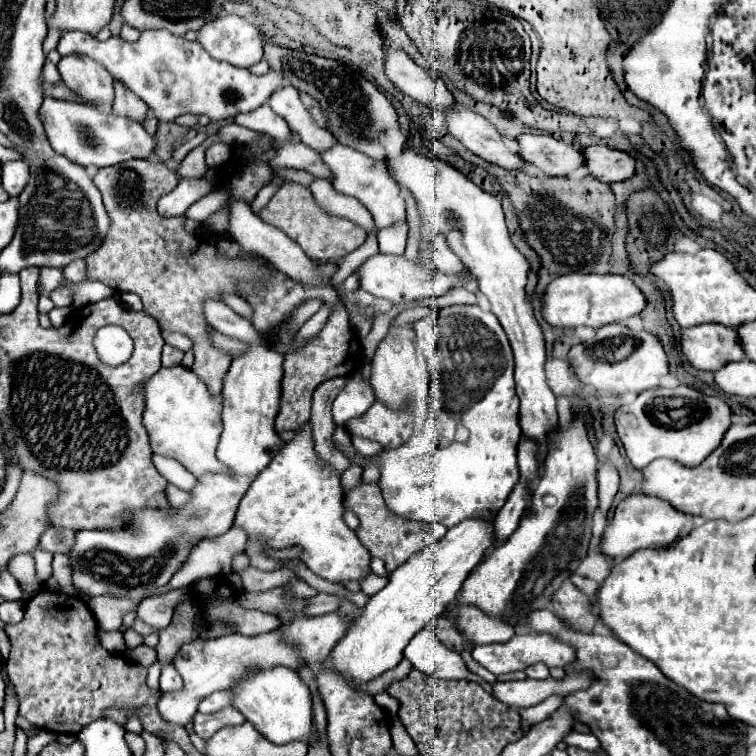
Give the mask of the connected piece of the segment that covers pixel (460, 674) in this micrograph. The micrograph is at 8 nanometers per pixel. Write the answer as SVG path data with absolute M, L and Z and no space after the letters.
M422 628L408 642L408 646L404 648L404 658L408 658L412 666L420 672L426 672L430 676L444 678L444 680L462 680L462 678L472 680L472 682L478 682L487 693L492 694L491 684L482 680L480 676L476 676L474 672L470 672L462 656L444 648L444 644L436 640L430 628Z

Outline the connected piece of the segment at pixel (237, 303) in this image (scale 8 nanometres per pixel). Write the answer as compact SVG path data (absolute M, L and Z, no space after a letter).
M228 296L226 298L226 304L234 310L234 312L238 312L240 316L244 316L244 318L252 318L252 306L244 300L244 298L238 298L238 296Z

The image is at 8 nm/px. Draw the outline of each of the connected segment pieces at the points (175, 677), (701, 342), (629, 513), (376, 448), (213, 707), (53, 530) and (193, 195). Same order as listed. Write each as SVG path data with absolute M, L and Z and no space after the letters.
M164 664L162 666L162 674L160 674L160 688L162 692L179 691L183 686L183 680L172 664Z
M700 324L682 330L682 352L688 362L698 370L716 372L728 362L744 360L744 350L740 348L740 338L736 336L736 328L726 328L724 324Z
M642 492L630 494L616 506L614 520L606 526L598 550L612 558L630 556L640 548L658 548L682 540L684 536L688 536L692 528L694 528L694 516L688 516L686 512L672 508L672 504L664 500L656 500L656 496L644 496Z
M352 436L352 444L366 458L370 458L370 456L374 456L374 454L378 454L382 450L380 444L376 444L374 440L364 440L362 436Z
M222 690L222 692L214 692L210 694L208 698L204 698L198 706L198 712L204 712L204 714L210 714L210 712L218 712L220 708L226 708L230 706L232 702L232 692L230 690Z
M48 526L40 538L40 546L52 554L56 554L56 552L68 554L72 550L74 542L76 542L76 530L58 528L58 526Z
M181 178L177 188L164 194L158 202L158 212L162 216L184 216L186 210L206 196L213 186L204 178Z

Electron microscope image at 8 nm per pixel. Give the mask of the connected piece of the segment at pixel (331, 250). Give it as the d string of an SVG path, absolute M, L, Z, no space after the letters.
M296 182L282 184L278 188L278 192L270 198L268 206L260 212L260 218L266 224L272 224L274 228L280 228L282 232L286 232L296 244L300 244L300 248L304 248L306 256L314 262L338 264L338 260L342 260L352 250L360 248L366 240L364 228L356 226L350 220L336 218L336 216L330 216L324 210L320 210L312 198L312 192L306 186L296 184Z

